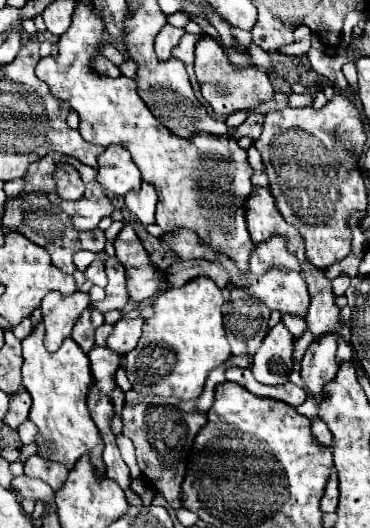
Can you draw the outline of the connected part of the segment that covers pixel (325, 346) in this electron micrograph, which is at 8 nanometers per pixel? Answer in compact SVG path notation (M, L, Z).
M328 334L326 338L320 338L318 342L312 342L302 358L302 380L306 384L306 390L312 394L312 398L320 404L322 402L322 390L326 390L326 382L334 378L338 372L336 368L336 336Z

